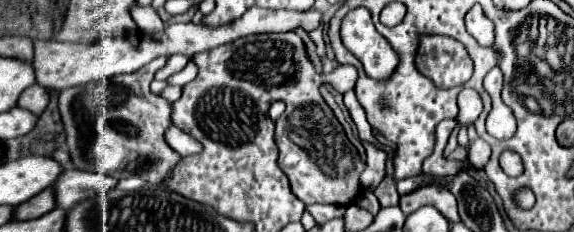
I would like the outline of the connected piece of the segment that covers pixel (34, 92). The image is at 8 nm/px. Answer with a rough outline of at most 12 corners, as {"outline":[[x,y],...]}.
{"outline":[[33,84],[17,106],[39,116],[49,104],[49,88]]}

